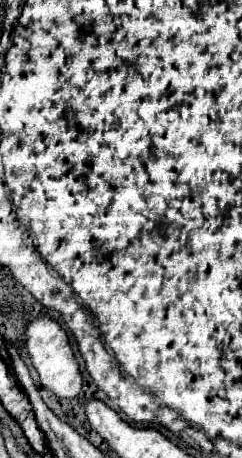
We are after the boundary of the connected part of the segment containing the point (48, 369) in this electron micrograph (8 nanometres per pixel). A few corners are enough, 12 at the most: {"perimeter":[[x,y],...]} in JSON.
{"perimeter":[[36,317],[26,349],[42,387],[62,399],[82,393],[68,335]]}

